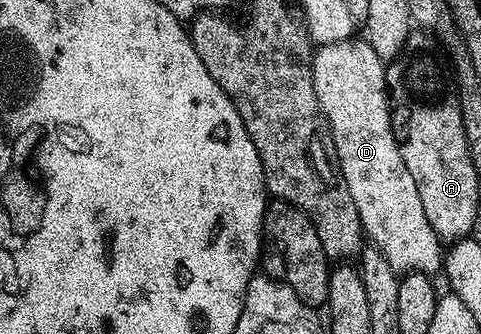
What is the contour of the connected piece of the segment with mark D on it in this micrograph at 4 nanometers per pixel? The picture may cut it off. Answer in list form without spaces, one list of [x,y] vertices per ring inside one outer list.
[[[349,39],[319,46],[310,64],[314,95],[318,95],[320,110],[328,121],[336,163],[346,179],[350,199],[358,207],[365,238],[386,255],[386,263],[396,273],[439,274],[442,242],[434,227],[430,227],[426,211],[422,211],[422,195],[414,187],[414,175],[402,163],[400,145],[392,130],[392,111],[388,108],[385,61],[367,39]]]

